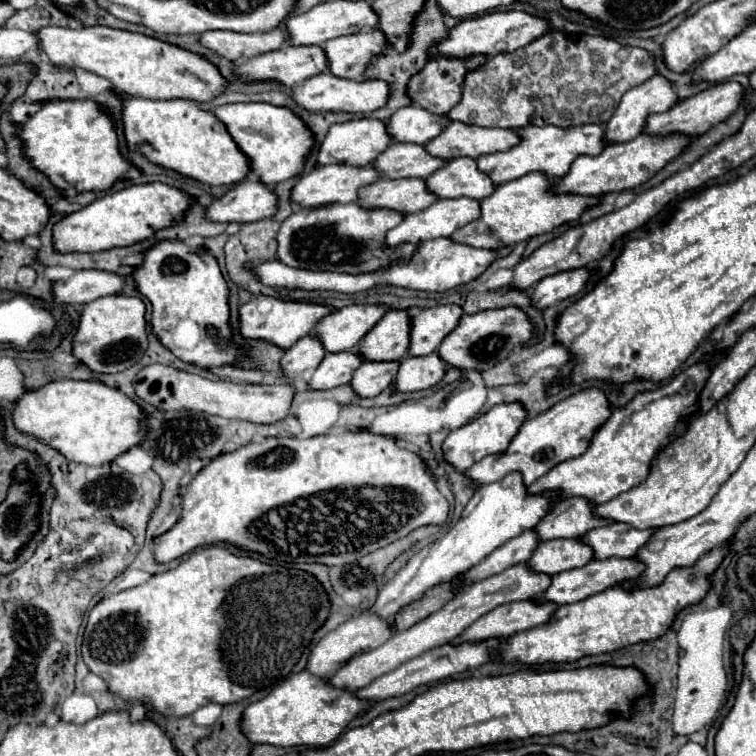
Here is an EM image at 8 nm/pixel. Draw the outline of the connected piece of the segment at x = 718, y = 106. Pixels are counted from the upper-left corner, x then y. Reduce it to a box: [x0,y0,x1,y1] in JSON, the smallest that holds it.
[643,83,745,137]

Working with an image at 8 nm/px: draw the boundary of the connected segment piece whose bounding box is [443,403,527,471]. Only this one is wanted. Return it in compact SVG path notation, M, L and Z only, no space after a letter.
M517 403L495 405L485 415L481 415L479 419L467 423L467 425L463 425L463 427L459 427L447 435L447 439L443 441L443 459L449 465L453 465L455 471L467 471L473 463L481 461L485 455L503 453L507 449L507 445L511 443L511 439L517 435L519 427L525 419L527 419L527 413Z

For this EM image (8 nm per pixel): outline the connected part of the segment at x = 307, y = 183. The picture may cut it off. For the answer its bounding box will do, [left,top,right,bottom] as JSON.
[291,165,381,207]

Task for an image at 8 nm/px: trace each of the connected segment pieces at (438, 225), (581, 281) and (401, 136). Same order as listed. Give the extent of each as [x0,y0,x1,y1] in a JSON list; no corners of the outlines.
[[385,197,481,249],[529,267,589,311],[385,105,449,145]]

